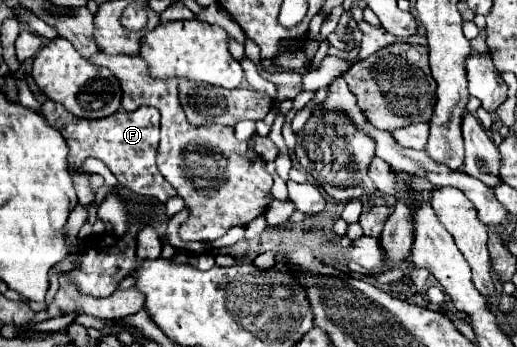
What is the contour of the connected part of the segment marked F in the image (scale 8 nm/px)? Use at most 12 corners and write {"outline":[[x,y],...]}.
{"outline":[[55,101],[43,115],[69,145],[79,203],[95,157],[133,195],[165,205],[175,189],[155,165],[159,111],[87,121]]}

